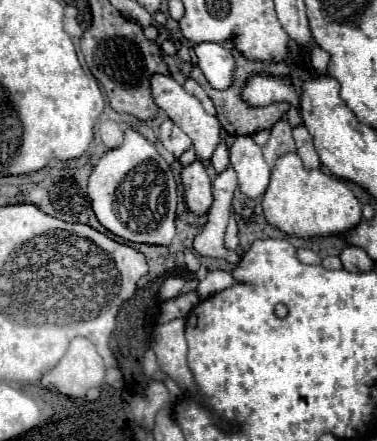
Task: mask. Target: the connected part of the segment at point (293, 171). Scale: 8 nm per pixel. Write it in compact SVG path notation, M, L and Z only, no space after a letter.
M285 154L271 170L271 182L263 196L263 214L267 224L295 238L323 238L345 234L361 222L361 204L343 180L323 170L305 170L297 154Z

